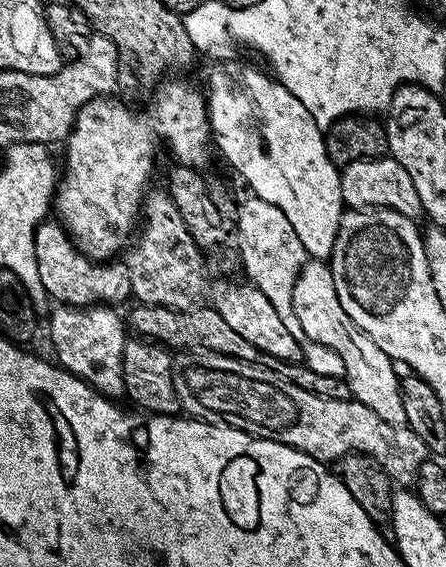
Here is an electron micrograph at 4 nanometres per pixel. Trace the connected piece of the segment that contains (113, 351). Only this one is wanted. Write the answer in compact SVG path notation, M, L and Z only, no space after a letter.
M106 304L96 306L64 306L50 314L50 342L54 345L53 357L57 365L63 366L69 374L74 374L93 388L102 393L105 398L121 399L126 393L124 386L123 350L128 341L128 330L124 325L124 318L117 314L117 309Z

